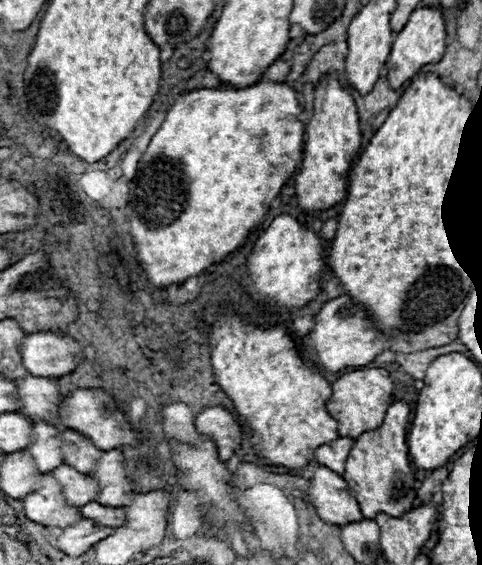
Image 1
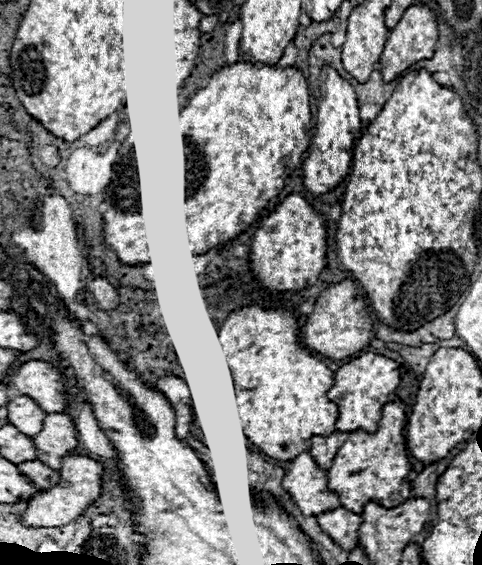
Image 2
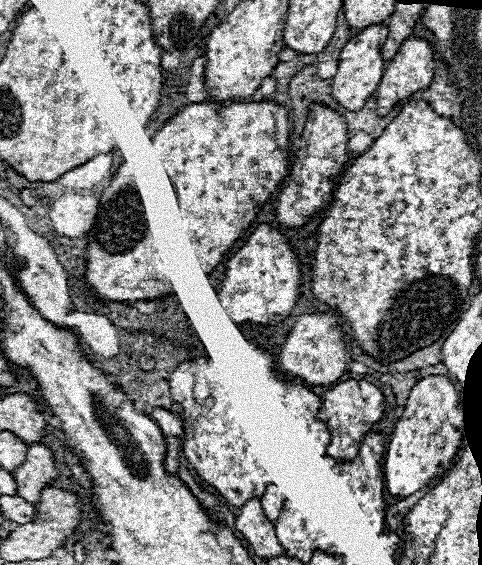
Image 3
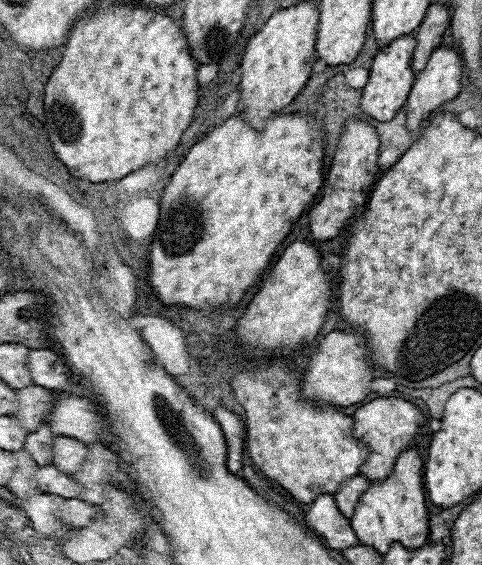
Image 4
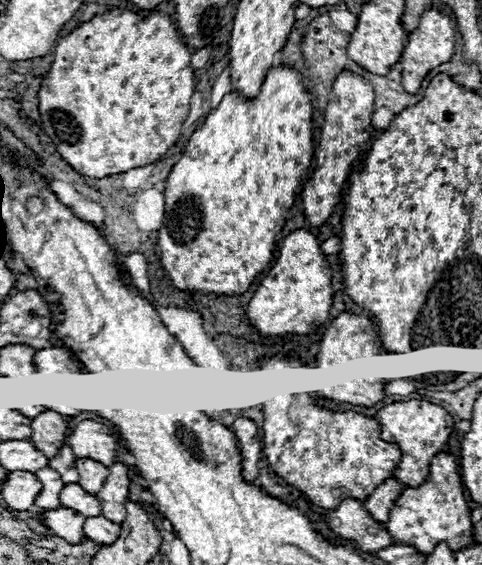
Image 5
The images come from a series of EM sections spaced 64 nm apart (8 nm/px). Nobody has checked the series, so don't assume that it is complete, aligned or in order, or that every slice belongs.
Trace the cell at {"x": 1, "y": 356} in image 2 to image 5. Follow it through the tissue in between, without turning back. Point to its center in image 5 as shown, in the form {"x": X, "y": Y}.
{"x": 49, "y": 430}

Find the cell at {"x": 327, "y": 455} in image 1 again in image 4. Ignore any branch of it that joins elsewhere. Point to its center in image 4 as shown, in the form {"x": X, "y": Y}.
{"x": 347, "y": 498}

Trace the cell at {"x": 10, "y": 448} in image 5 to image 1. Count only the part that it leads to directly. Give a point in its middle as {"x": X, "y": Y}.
{"x": 10, "y": 432}

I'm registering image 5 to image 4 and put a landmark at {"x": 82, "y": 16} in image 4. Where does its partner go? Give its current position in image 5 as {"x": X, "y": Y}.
{"x": 68, "y": 21}

